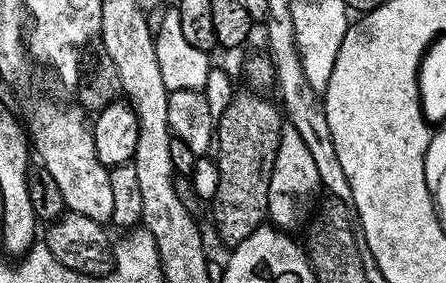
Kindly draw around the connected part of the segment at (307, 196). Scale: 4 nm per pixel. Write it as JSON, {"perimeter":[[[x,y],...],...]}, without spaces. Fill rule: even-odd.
{"perimeter":[[[283,122],[281,129],[280,146],[277,149],[275,164],[273,165],[272,180],[268,189],[267,218],[269,222],[288,233],[309,220],[310,215],[319,200],[322,186],[319,181],[316,164],[308,145],[301,140],[300,133],[291,123]],[[318,193],[320,194],[318,195]]]}

